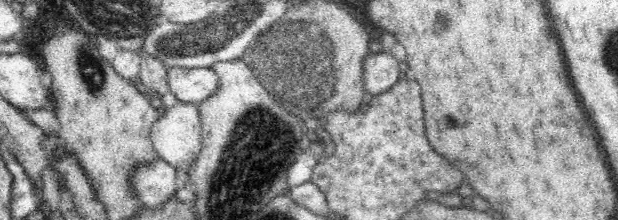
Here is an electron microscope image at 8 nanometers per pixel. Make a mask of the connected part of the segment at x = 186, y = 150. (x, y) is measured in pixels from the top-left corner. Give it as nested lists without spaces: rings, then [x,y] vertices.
[[[178,101],[172,108],[161,110],[159,120],[152,126],[151,138],[157,157],[175,169],[188,172],[189,166],[201,152],[199,105],[191,101]]]

